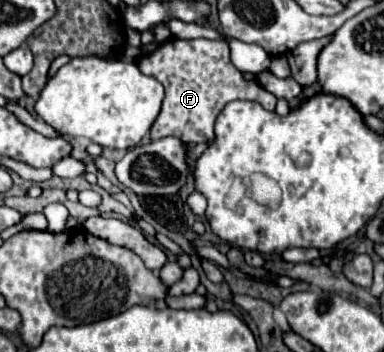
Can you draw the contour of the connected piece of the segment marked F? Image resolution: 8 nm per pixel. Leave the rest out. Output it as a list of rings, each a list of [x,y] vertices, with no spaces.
[[[168,39],[160,49],[144,55],[138,61],[144,75],[156,77],[164,89],[166,99],[150,135],[162,139],[166,135],[180,137],[184,143],[214,143],[214,123],[226,103],[248,99],[260,103],[266,111],[274,111],[276,97],[268,93],[256,79],[246,79],[230,61],[230,47],[218,39]]]

